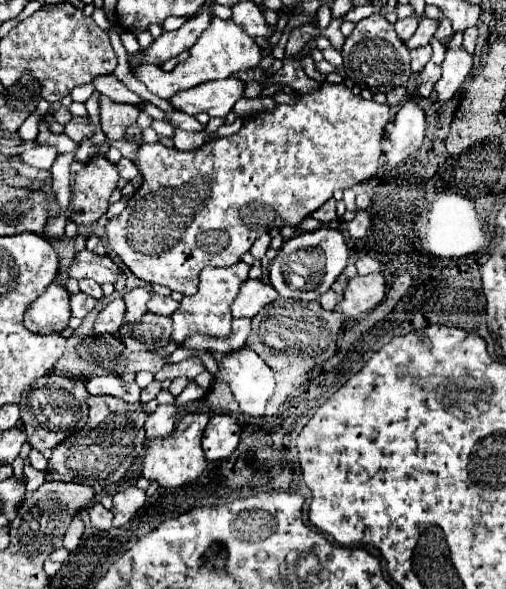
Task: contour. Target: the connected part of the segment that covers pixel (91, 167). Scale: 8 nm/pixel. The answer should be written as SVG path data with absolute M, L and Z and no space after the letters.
M94 155L74 179L74 195L70 201L70 221L76 225L92 225L108 209L108 199L116 189L120 175L114 163L102 155Z

